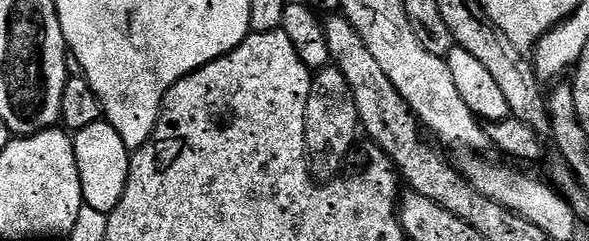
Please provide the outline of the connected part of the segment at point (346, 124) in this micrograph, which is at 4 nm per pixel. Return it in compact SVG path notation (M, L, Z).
M334 67L318 70L311 78L311 90L305 107L305 143L312 177L323 183L338 178L339 168L346 163L355 145L355 132L358 134L360 129L357 103L353 103L353 91L345 75Z

